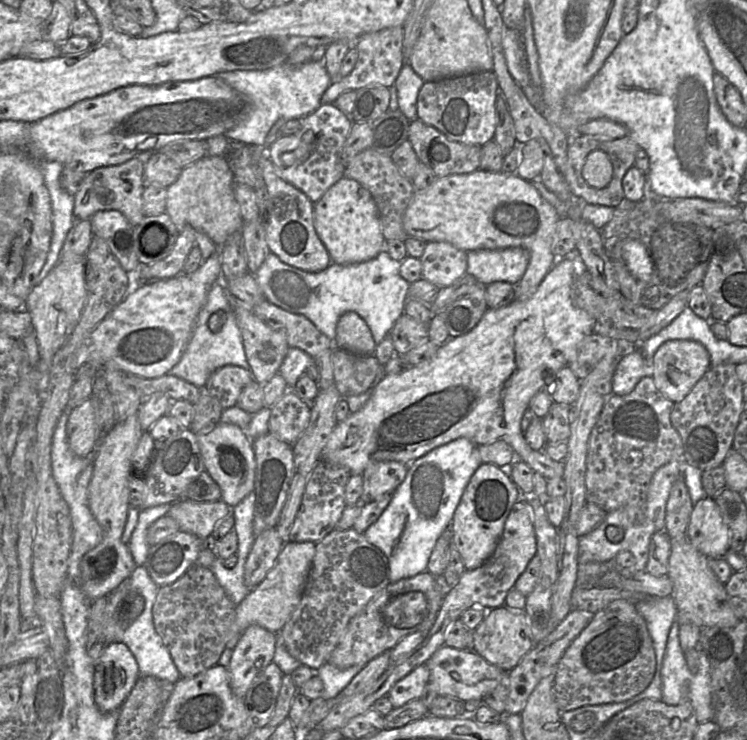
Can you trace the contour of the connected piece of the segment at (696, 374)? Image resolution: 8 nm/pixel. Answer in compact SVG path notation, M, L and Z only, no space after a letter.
M668 340L651 359L651 376L657 389L669 400L679 403L711 367L710 356L701 343L693 340Z

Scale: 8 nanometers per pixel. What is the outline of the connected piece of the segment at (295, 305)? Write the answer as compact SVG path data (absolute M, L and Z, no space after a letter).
M384 249L369 261L346 265L332 262L320 272L307 272L282 262L270 252L253 276L269 302L305 316L333 343L339 318L354 311L366 322L378 345L389 336L398 318L404 314L409 298L410 283L400 276L399 264Z

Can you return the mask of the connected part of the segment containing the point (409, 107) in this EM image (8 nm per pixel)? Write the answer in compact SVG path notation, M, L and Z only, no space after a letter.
M407 61L395 80L394 86L397 89L399 110L410 121L418 118L417 97L424 82Z

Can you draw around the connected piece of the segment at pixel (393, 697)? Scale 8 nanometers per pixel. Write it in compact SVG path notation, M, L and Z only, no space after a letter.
M426 663L413 669L389 691L387 696L393 707L398 708L414 699L421 698L429 679L430 671Z

